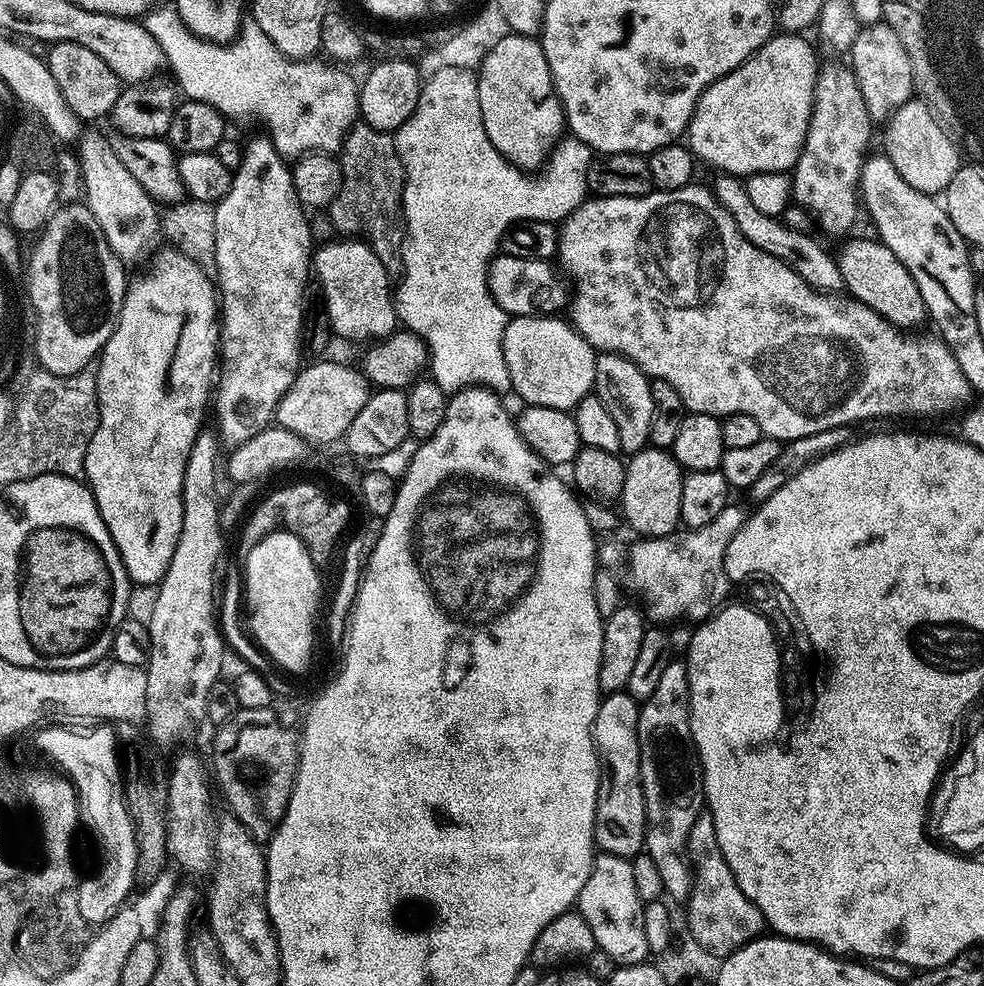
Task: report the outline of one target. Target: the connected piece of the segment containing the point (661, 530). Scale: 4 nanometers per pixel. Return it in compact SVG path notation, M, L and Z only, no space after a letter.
M651 446L635 453L627 461L625 486L622 488L619 503L624 504L623 519L641 537L670 536L681 527L682 482L685 473L671 451Z

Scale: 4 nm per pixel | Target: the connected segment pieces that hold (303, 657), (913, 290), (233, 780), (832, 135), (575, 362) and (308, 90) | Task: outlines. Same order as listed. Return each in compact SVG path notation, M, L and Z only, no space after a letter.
M271 532L243 557L243 599L252 611L251 635L273 665L288 672L304 672L312 660L312 643L316 640L316 611L320 608L321 569L310 558L306 546L289 532Z
M879 239L852 240L838 254L840 273L844 279L847 295L853 301L859 302L865 308L874 310L889 324L895 324L897 329L909 330L915 324L925 323L926 313L922 294L918 294L918 286L914 278L910 278L910 270L894 258L894 250L880 243Z
M241 708L233 720L215 729L216 741L212 744L210 768L219 795L224 795L227 811L246 826L257 842L266 842L276 833L296 781L298 740L280 725L274 713L272 708Z
M851 67L828 68L816 77L816 89L812 99L812 113L808 123L808 133L800 151L796 167L791 169L792 199L828 236L840 236L852 228L858 212L858 189L860 187L860 167L868 149L867 142L872 136L874 122L868 116L866 102L862 102L862 90L858 90L856 76Z
M559 315L513 316L502 334L502 354L506 358L506 370L510 370L512 392L520 395L525 405L550 406L554 410L572 412L594 388L597 349L582 338L582 334L567 319Z
M160 2L149 8L142 17L142 23L150 38L154 38L158 46L162 46L167 67L172 67L171 75L178 83L179 91L187 99L206 102L226 118L260 116L268 126L266 132L273 146L280 149L281 156L285 158L299 158L309 152L339 153L345 136L352 125L357 123L360 116L360 90L357 81L352 81L343 72L343 67L333 66L328 62L314 64L315 62L293 62L288 59L279 52L278 46L262 32L253 18L245 19L239 37L225 45L212 44L195 36L184 26L182 18L176 13L175 3L172 2Z

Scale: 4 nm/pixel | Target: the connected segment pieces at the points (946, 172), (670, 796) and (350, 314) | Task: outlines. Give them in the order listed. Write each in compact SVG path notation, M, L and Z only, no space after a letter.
M919 98L907 100L892 119L887 123L884 132L883 155L894 162L894 170L914 186L914 190L929 194L943 193L950 186L950 178L960 169L962 153L954 139L939 120L931 108Z
M673 658L666 666L654 694L640 704L640 785L644 791L644 847L658 866L665 893L687 901L692 895L694 869L688 854L688 839L694 822L705 811L704 771L690 730L690 682L688 665Z
M336 238L315 249L314 280L324 287L324 308L328 327L344 340L375 342L397 331L394 288L386 266L374 254L371 244L360 238Z

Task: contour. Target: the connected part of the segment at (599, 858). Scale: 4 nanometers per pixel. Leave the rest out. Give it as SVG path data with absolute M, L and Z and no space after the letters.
M600 852L593 859L590 878L586 878L586 886L582 886L574 908L593 931L597 949L610 954L610 958L616 961L617 965L622 965L642 964L649 959L644 906L645 901L640 899L638 890L634 886L631 859L627 856Z

